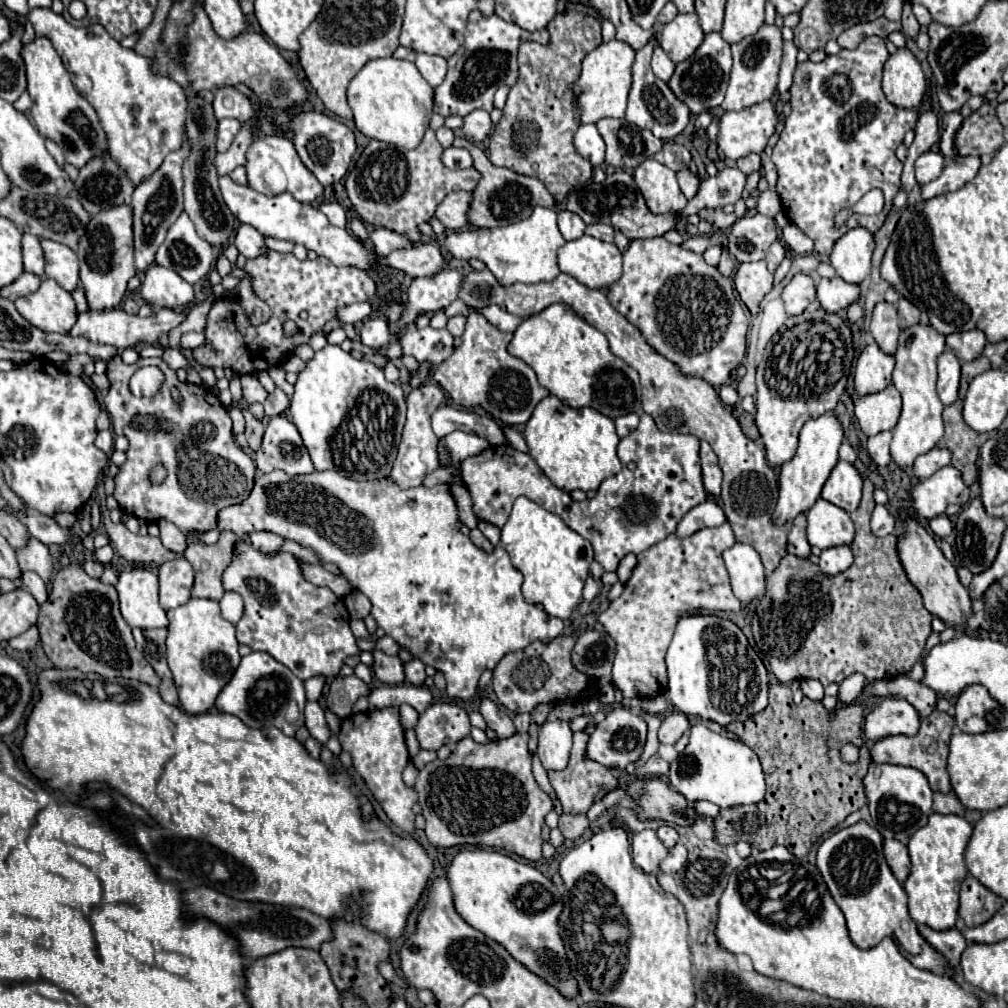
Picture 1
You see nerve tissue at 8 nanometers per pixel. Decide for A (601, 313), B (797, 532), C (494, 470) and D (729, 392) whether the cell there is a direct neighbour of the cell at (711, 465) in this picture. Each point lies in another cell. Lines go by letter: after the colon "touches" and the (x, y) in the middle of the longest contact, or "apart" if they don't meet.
A: touches (717, 463)
B: apart
C: touches (701, 471)
D: apart

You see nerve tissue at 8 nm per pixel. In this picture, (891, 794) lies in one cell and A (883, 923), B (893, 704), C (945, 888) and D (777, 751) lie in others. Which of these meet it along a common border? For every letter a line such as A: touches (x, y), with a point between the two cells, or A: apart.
A: touches (877, 830)
B: apart
C: touches (920, 828)
D: touches (865, 794)

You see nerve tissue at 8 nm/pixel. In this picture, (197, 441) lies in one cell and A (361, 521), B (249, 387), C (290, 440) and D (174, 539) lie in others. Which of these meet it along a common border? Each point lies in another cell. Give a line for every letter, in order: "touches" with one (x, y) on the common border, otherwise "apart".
A: touches (236, 503)
B: apart
C: touches (255, 466)
D: touches (167, 520)

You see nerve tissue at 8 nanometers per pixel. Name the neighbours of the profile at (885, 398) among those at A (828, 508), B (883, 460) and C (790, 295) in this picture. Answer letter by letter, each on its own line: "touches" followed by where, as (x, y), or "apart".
A: apart
B: touches (880, 432)
C: apart

